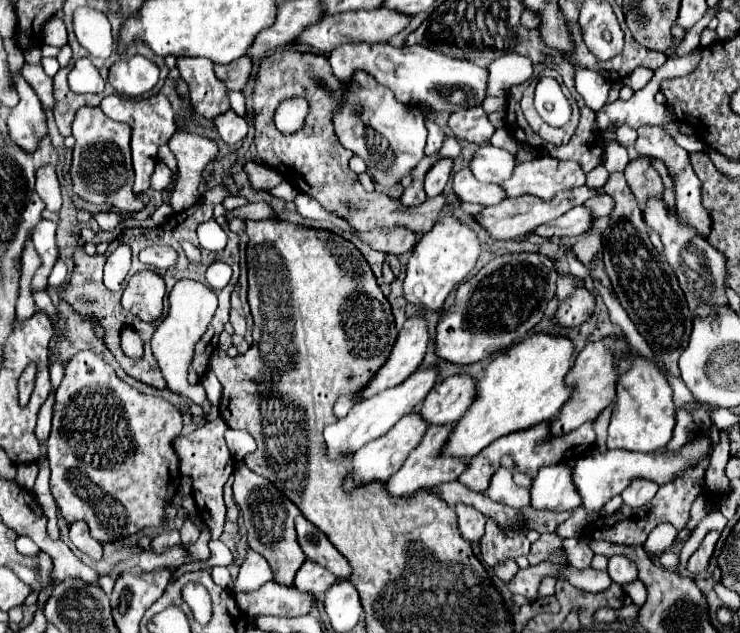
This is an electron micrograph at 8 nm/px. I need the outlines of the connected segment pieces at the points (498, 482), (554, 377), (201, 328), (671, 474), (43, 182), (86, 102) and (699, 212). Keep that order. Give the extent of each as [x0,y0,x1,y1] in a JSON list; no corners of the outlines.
[[486,468,530,508],[442,334,574,458],[152,280,218,405],[574,428,718,524],[36,164,62,212],[54,66,112,136],[636,126,712,238]]

